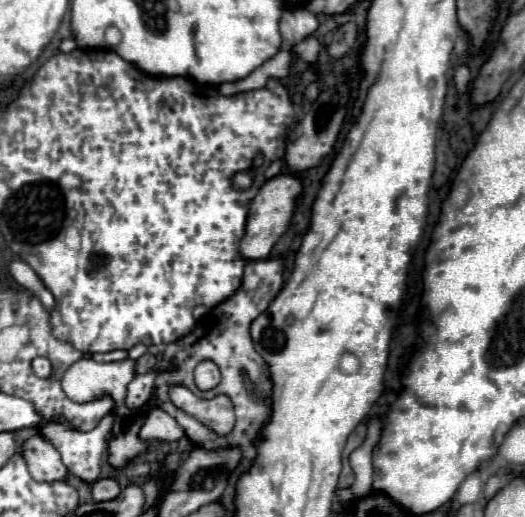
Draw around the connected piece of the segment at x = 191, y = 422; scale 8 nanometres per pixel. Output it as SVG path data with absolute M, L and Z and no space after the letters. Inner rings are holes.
M268 258L260 264L248 264L244 268L244 278L242 278L240 288L230 298L226 298L222 304L214 306L208 314L204 314L198 320L198 326L188 336L182 336L176 342L166 344L164 352L162 352L162 360L156 366L156 372L158 372L158 376L156 376L156 406L162 408L164 412L168 412L182 426L188 440L196 448L202 448L208 452L216 452L222 448L240 448L242 450L242 460L240 460L238 468L232 472L232 480L238 474L242 474L244 470L248 470L248 466L252 464L252 460L256 456L256 448L252 446L252 440L258 436L258 430L264 426L264 422L268 420L268 412L270 412L272 384L268 380L268 366L264 364L264 358L254 350L252 336L250 336L250 324L270 306L270 302L280 292L282 282L284 282L282 272L284 272L282 258ZM202 360L216 362L222 372L220 384L206 392L198 390L198 386L194 384L194 374L192 374L196 364ZM170 384L182 384L182 386L190 388L200 398L214 398L218 394L228 394L234 404L234 412L236 412L234 430L228 436L216 436L206 426L202 426L198 420L194 420L192 416L188 416L182 410L178 410L168 400Z

